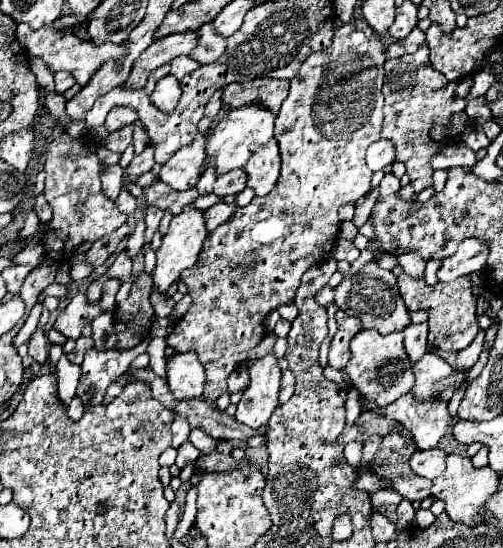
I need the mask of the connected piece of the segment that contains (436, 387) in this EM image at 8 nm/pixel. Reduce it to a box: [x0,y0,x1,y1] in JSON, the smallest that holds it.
[412,353,466,401]

